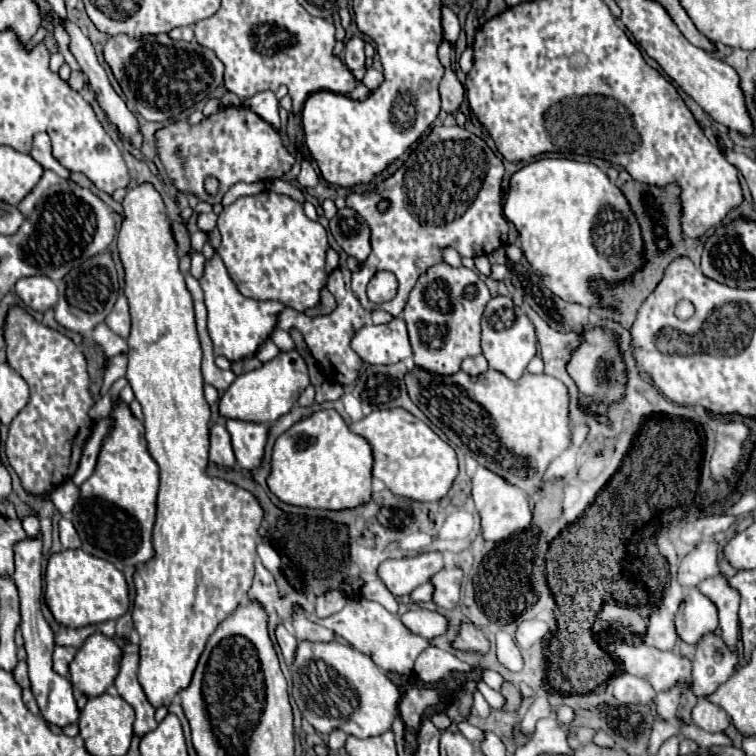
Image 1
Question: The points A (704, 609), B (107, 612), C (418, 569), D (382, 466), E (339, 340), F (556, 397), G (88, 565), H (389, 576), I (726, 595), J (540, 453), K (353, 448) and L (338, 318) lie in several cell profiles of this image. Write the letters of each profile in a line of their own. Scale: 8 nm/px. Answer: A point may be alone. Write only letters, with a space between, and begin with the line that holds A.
A
B G
C H
D
E L
F J
I
K

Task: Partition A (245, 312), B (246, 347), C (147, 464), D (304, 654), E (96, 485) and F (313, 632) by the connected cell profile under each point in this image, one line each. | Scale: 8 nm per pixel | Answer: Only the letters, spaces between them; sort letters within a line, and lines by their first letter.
A B
C E
D
F

